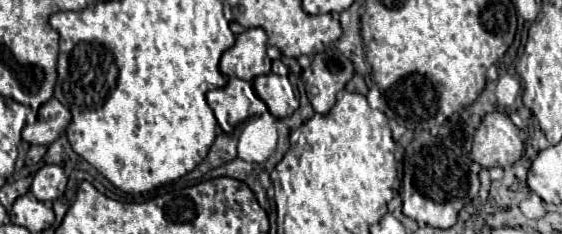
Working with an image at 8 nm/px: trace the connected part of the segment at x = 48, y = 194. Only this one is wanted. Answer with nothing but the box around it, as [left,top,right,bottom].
[31,165,67,201]

